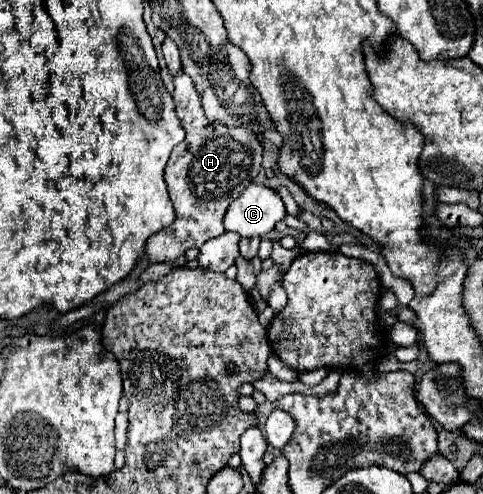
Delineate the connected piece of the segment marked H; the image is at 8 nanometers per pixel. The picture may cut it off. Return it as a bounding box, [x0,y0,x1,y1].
[144,71,262,263]

